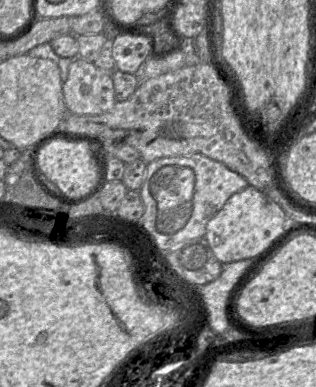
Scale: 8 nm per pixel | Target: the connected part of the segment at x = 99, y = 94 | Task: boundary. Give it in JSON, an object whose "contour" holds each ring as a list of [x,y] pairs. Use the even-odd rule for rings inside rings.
{"contour":[[[81,57],[74,58],[69,66],[68,77],[62,86],[67,113],[99,115],[111,110],[116,103],[111,74],[99,69],[93,62]]]}

